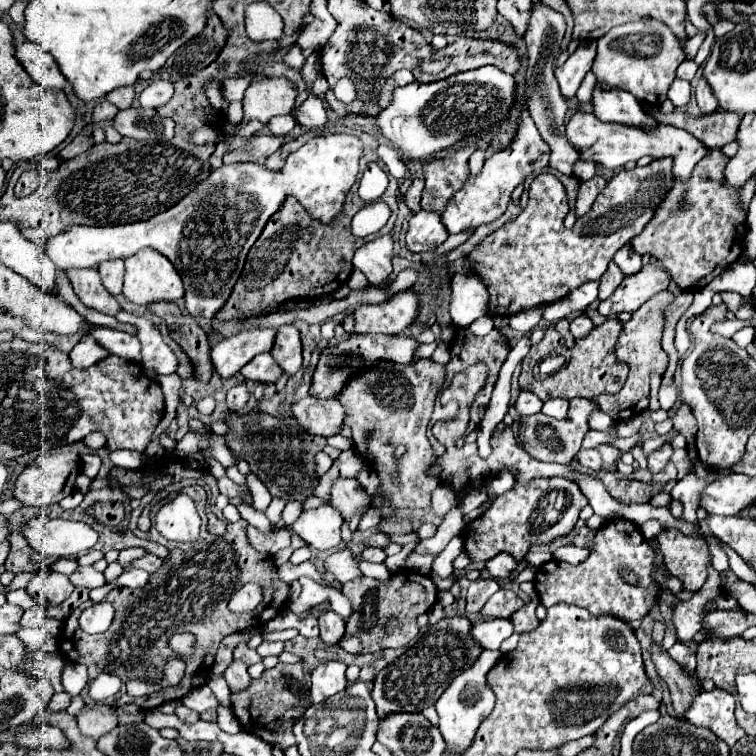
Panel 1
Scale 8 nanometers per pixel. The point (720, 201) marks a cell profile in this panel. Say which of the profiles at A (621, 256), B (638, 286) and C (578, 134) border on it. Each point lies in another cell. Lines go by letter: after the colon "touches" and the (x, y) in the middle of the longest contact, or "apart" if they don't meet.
A: touches (633, 251)
B: touches (663, 269)
C: touches (692, 169)

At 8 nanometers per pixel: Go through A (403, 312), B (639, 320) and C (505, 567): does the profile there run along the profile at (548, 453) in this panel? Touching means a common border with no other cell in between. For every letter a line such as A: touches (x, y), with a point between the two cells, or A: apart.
A: apart
B: touches (595, 403)
C: apart

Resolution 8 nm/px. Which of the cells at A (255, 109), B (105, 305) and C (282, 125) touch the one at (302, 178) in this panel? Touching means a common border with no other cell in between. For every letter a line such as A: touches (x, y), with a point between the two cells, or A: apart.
A: apart
B: touches (81, 268)
C: apart

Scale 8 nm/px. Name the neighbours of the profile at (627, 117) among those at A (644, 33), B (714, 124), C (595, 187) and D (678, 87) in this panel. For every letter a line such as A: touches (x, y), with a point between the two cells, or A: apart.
A: touches (621, 89)
B: touches (651, 116)
C: apart
D: apart

